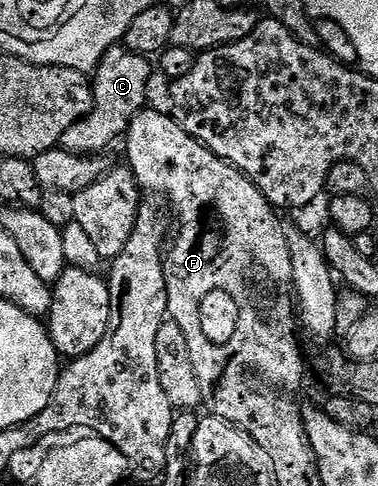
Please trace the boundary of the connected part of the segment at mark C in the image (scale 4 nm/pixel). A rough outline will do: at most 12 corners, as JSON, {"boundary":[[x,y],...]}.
{"boundary":[[120,43],[91,78],[92,110],[59,148],[100,155],[149,104],[145,54]]}

